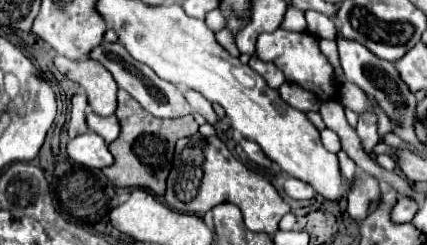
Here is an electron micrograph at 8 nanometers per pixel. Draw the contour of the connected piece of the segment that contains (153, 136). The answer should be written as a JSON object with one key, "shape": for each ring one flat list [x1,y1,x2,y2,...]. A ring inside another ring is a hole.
{"shape":[[118,90,118,110,116,116,122,126,122,134,118,140,110,144,110,152,114,156,114,164,104,168,102,172,116,184,116,186,130,186,130,188,146,188,154,194,162,196,166,190,166,178,170,172,170,162,174,154,174,144,178,138,192,136,198,132,198,124,192,114,172,120,162,120,146,112,126,90]]}

